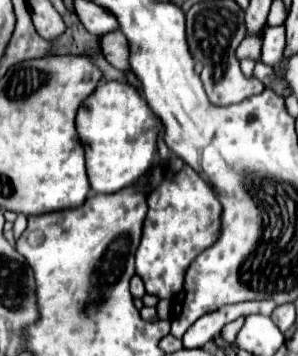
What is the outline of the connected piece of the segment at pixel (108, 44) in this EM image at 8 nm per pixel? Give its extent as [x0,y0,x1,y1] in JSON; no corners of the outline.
[98,30,128,70]

